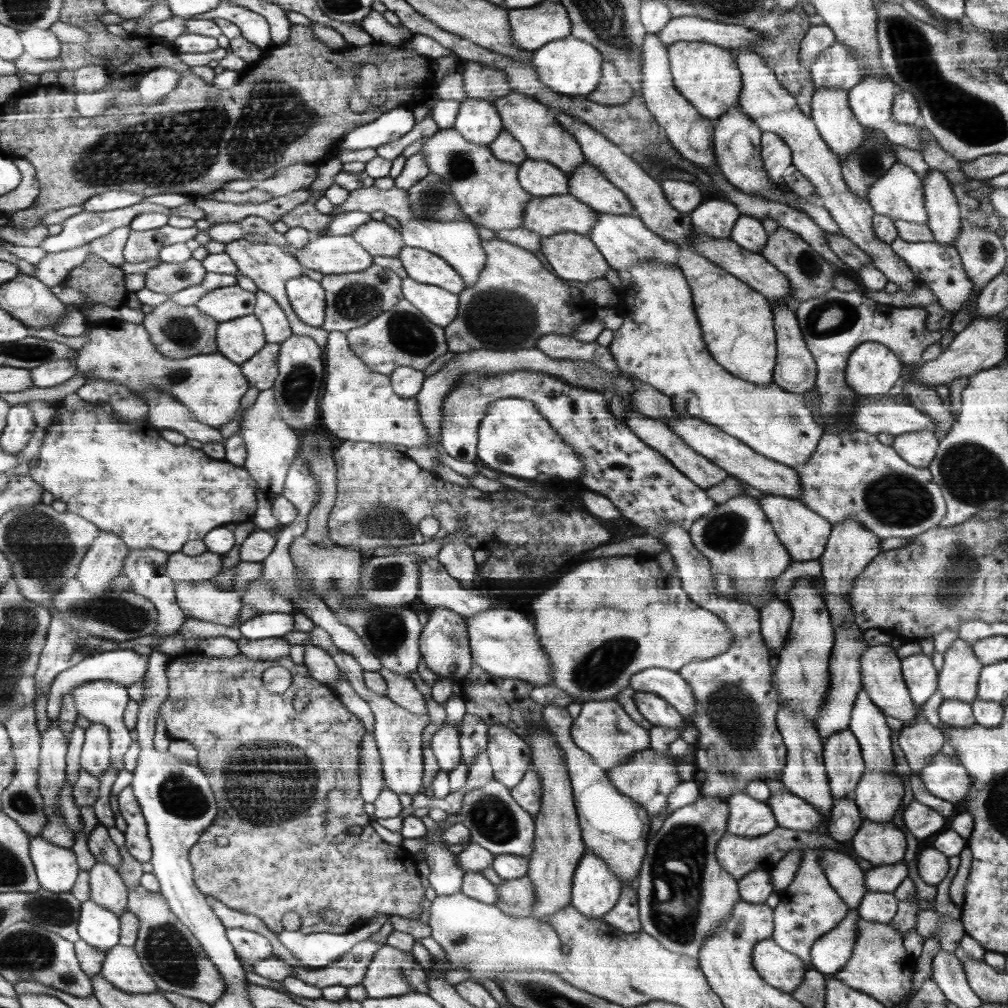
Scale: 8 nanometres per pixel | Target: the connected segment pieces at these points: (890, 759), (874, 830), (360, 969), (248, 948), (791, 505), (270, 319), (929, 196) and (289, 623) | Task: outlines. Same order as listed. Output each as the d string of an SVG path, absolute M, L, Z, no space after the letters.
M861 690L851 714L850 729L862 746L866 770L882 770L896 774L892 731L884 716L885 714L871 700L868 692Z
M864 819L851 842L856 854L876 867L902 861L906 850L904 832L892 822L884 824Z
M365 938L328 966L312 969L303 966L297 968L296 964L288 965L292 971L298 969L298 980L302 980L306 984L314 984L316 988L323 989L335 984L350 987L360 984L364 980L368 965L381 947L381 944Z
M230 928L228 934L239 955L250 964L276 956L269 938L257 932L252 933L247 928Z
M766 494L758 500L793 561L814 560L823 555L831 537L831 528L834 526L831 521L808 508L799 499Z
M258 289L255 296L258 298L258 302L253 315L262 322L267 343L283 344L284 340L288 340L290 336L294 335L291 332L287 314L284 313L282 306L276 303L275 298L271 294Z
M931 169L923 179L923 191L926 193L927 225L934 234L934 242L953 246L958 236L963 209L952 191L952 184L939 171Z
M281 612L260 613L249 618L240 627L243 636L250 640L282 637L294 631L293 614Z

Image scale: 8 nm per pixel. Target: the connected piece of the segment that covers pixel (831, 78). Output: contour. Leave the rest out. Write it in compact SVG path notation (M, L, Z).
M836 41L820 52L811 66L811 80L819 88L843 88L850 90L865 76L862 66L845 44Z

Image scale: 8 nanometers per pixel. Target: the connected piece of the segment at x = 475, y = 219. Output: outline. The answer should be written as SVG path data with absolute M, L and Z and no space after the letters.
M453 128L438 129L436 134L429 136L422 145L421 153L424 155L429 172L437 174L449 184L460 210L474 224L493 231L523 226L523 216L526 214L526 206L532 194L519 183L519 165L501 161L490 150L489 145L473 143Z

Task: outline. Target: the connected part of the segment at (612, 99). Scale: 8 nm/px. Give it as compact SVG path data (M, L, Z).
M602 61L601 82L591 94L586 95L586 98L592 102L614 106L628 102L633 98L633 93L631 83L619 75L616 66L608 61Z

